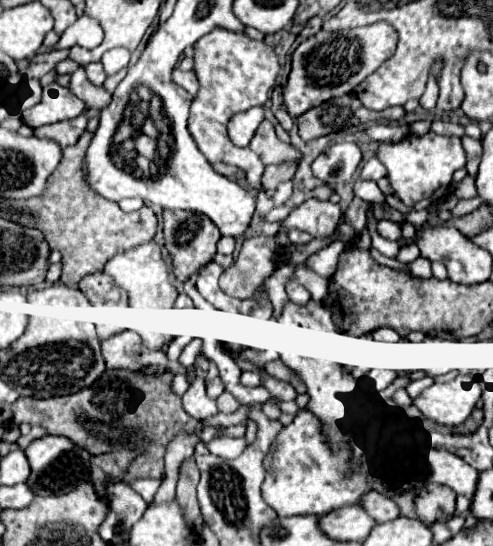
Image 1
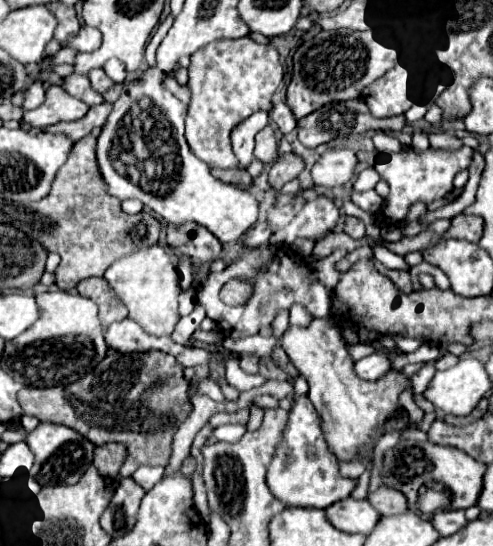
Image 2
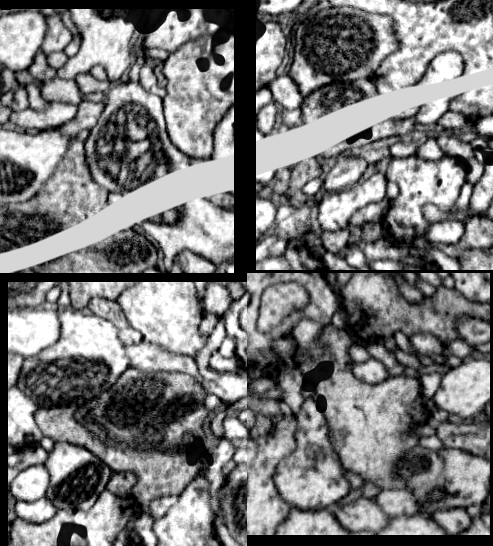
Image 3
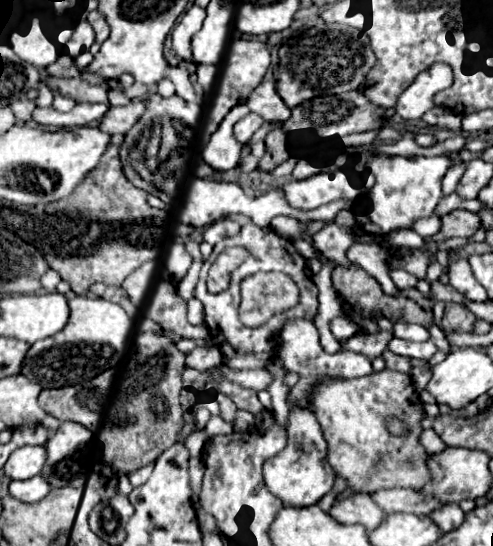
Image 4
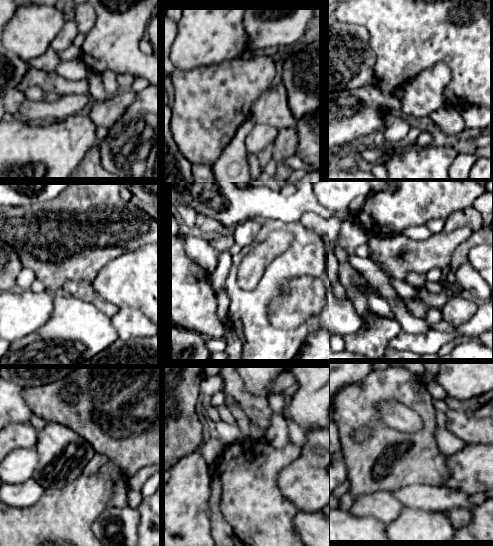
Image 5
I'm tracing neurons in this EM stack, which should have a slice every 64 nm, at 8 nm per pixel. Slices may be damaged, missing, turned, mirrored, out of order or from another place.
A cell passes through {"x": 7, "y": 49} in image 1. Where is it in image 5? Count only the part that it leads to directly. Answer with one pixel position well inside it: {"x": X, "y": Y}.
{"x": 30, "y": 33}

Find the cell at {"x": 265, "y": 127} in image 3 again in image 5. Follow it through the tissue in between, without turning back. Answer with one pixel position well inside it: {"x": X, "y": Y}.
{"x": 262, "y": 135}

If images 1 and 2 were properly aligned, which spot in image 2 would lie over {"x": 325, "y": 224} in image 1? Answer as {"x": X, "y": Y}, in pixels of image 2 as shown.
{"x": 325, "y": 233}

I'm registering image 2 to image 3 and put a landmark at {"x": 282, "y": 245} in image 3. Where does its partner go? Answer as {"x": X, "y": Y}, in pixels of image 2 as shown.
{"x": 267, "y": 235}

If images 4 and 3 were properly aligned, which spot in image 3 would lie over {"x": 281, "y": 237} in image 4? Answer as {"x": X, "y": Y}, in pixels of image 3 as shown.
{"x": 314, "y": 251}

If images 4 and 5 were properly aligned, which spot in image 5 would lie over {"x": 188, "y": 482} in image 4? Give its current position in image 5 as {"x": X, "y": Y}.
{"x": 201, "y": 488}

